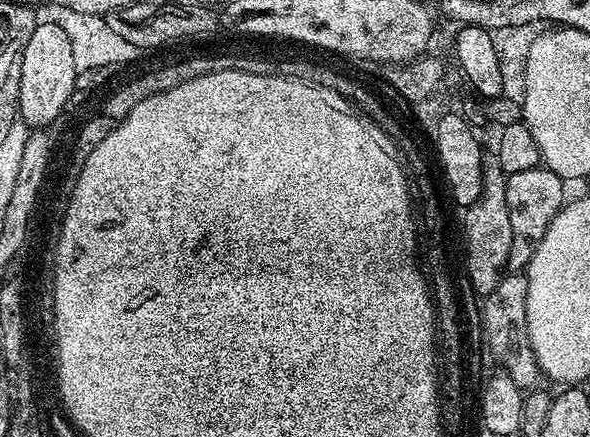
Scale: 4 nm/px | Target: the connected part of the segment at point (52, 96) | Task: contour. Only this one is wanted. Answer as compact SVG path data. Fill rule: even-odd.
M38 23L32 37L28 37L28 45L24 45L24 57L20 69L20 97L18 98L18 113L21 122L34 129L51 126L54 119L70 103L75 94L74 78L79 78L80 72L72 61L72 41L64 34L60 25ZM34 47L40 47L40 75L34 75Z

